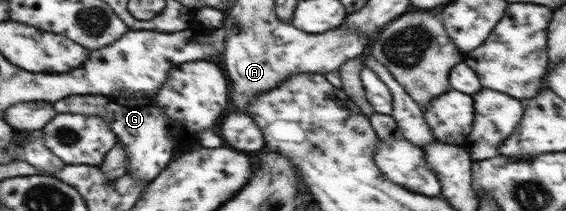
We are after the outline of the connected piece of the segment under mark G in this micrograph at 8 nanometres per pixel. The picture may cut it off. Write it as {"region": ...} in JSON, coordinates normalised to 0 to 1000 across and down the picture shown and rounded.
{"region":[[[134,450],[106,469],[94,507],[102,540],[143,540],[189,569],[194,616],[219,682],[228,739],[226,825],[233,825],[237,844],[265,867],[306,758],[304,725],[311,673],[304,659],[300,616],[307,578],[302,578],[290,521],[277,498],[272,460],[240,469],[212,455],[205,469],[184,450]]]}

